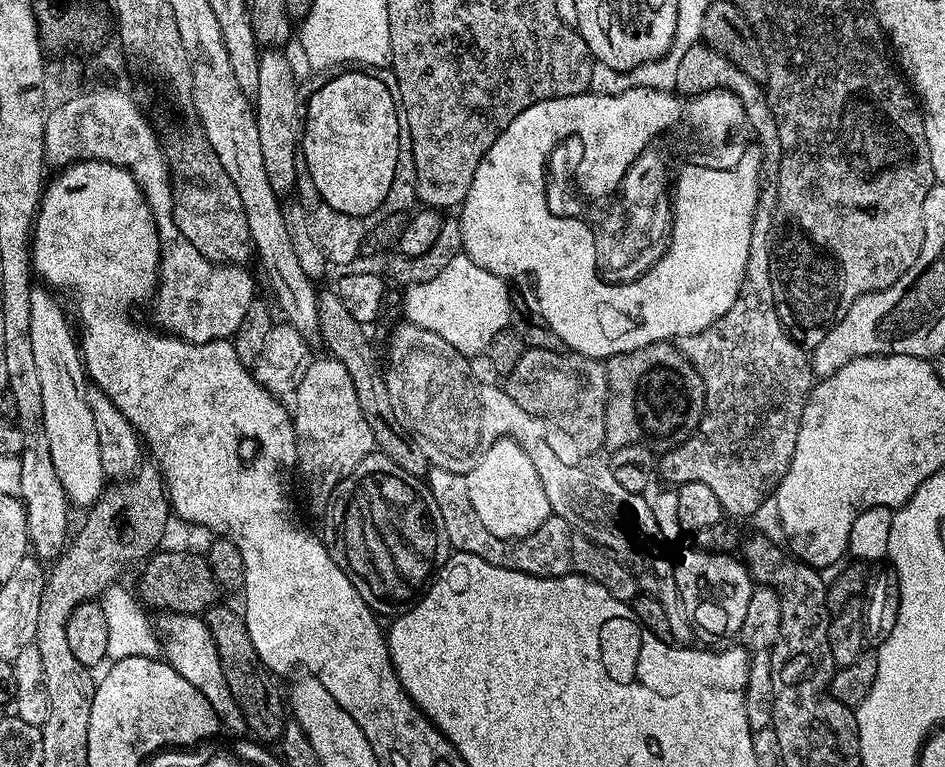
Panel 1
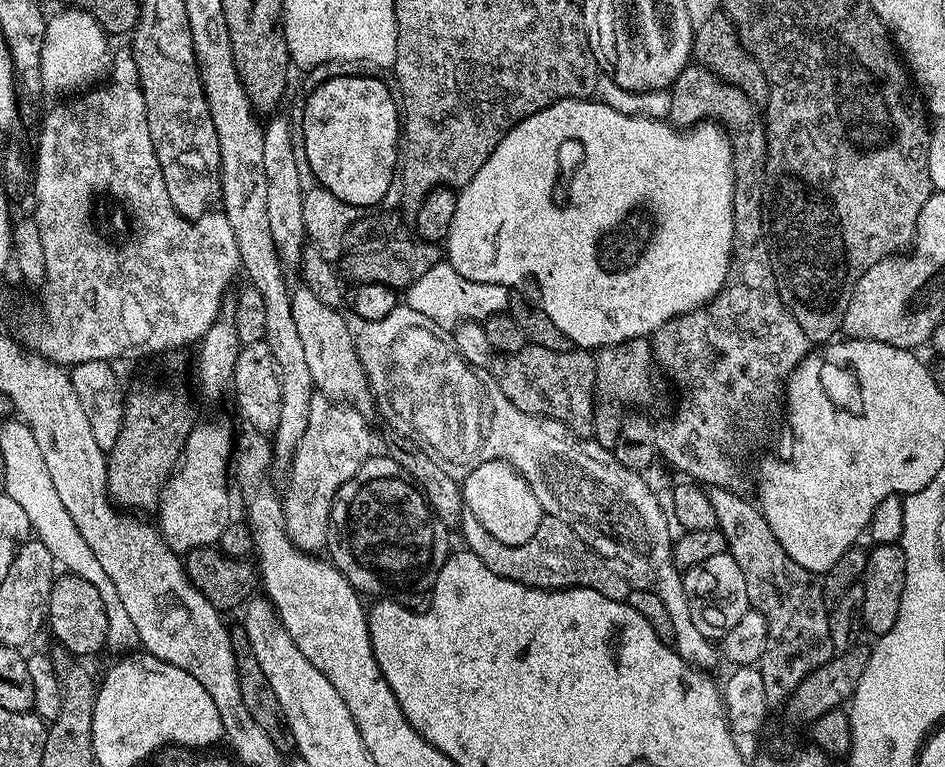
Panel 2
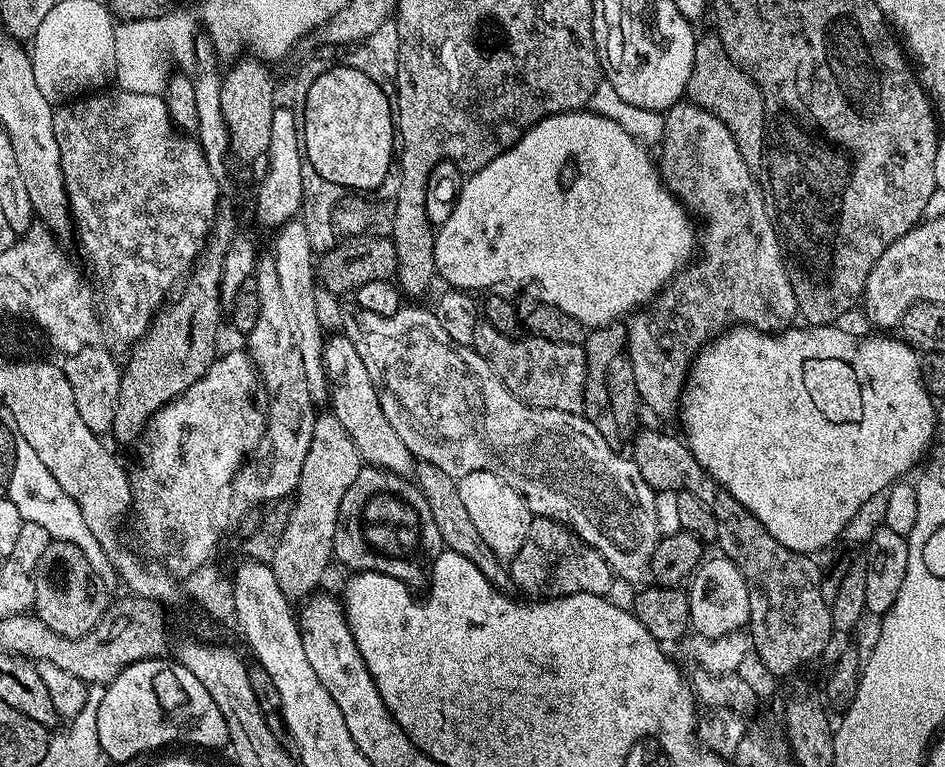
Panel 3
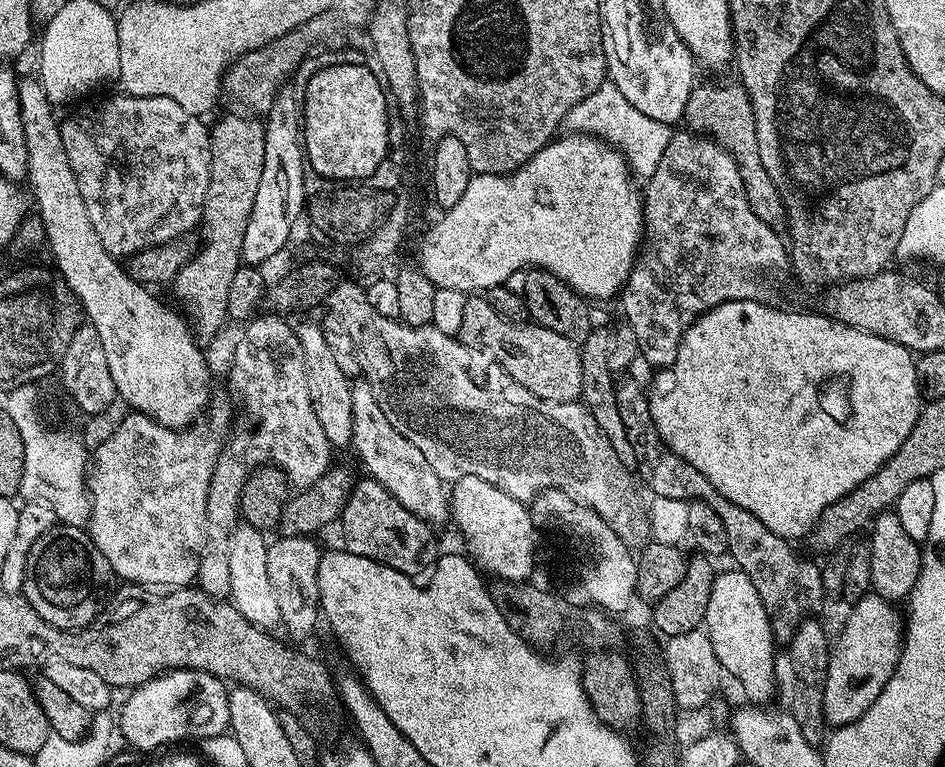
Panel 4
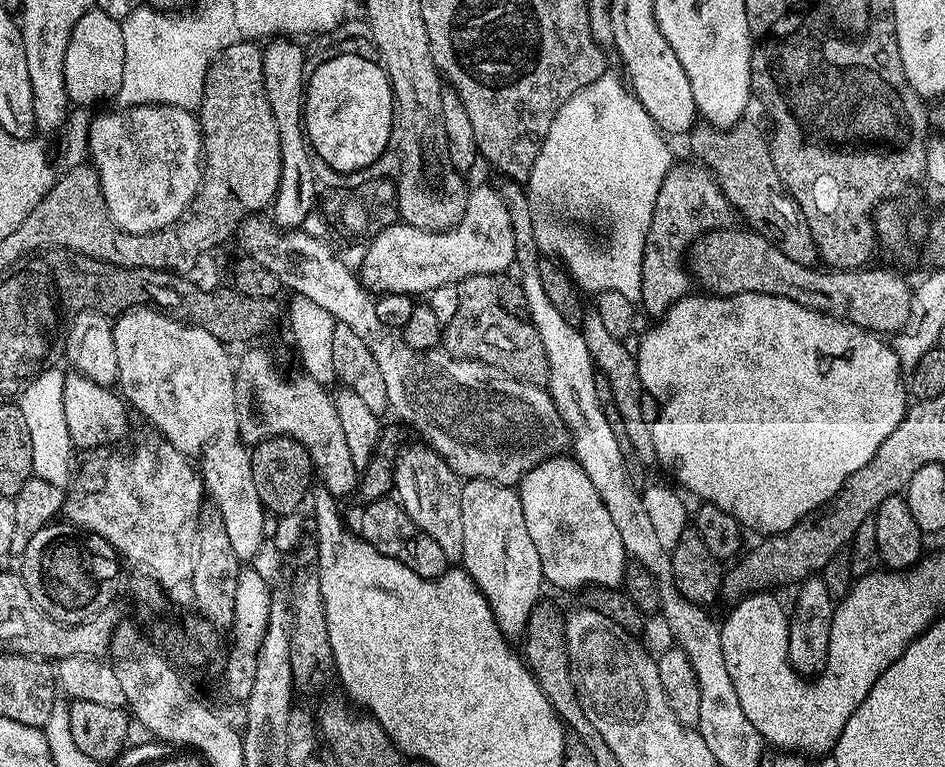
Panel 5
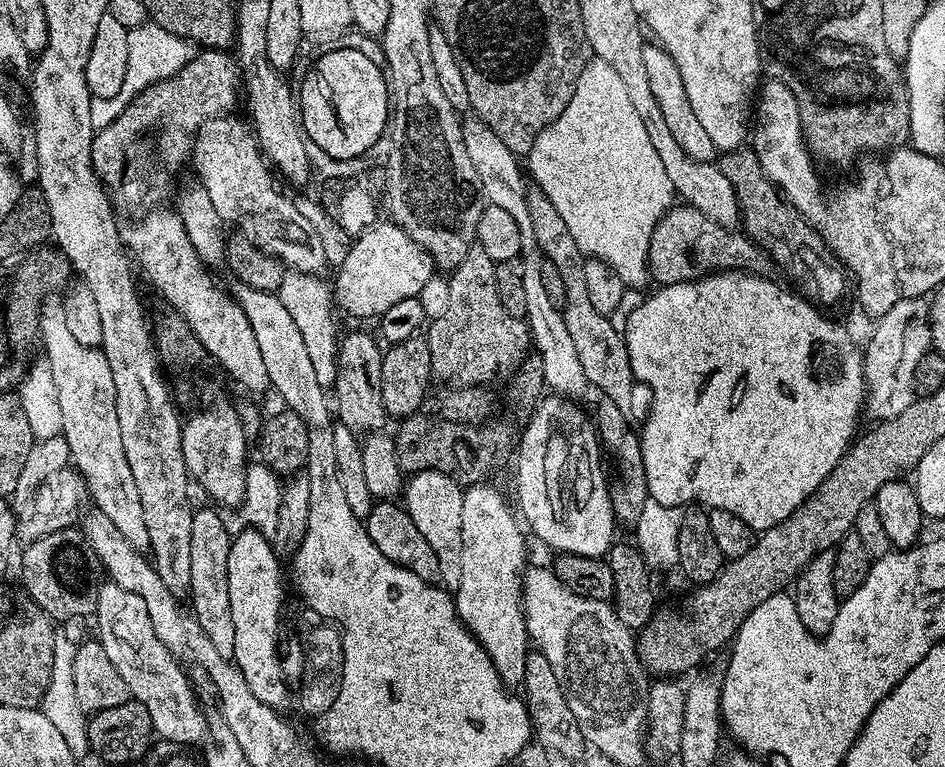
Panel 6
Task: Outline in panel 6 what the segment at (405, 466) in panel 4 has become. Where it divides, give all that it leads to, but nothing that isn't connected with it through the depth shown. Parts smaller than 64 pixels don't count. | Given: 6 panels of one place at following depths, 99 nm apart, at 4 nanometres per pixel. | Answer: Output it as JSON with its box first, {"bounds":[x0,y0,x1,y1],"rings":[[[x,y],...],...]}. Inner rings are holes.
{"bounds":[402,470,464,590],"rings":[[[438,470],[417,472],[407,481],[402,492],[403,507],[408,509],[414,526],[418,526],[422,538],[430,542],[438,557],[439,583],[445,589],[455,590],[462,578],[462,498],[464,488],[454,478]]]}

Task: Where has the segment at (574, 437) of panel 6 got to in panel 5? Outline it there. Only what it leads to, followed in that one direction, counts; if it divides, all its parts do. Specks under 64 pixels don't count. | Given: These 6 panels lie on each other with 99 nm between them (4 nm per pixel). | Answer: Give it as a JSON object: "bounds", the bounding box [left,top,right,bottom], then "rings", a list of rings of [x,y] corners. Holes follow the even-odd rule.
{"bounds":[518,454,626,590],"rings":[[[561,454],[543,460],[524,475],[518,491],[522,518],[526,518],[526,530],[538,546],[542,574],[549,585],[583,590],[589,586],[616,588],[623,581],[626,553],[622,537],[576,459]]]}

